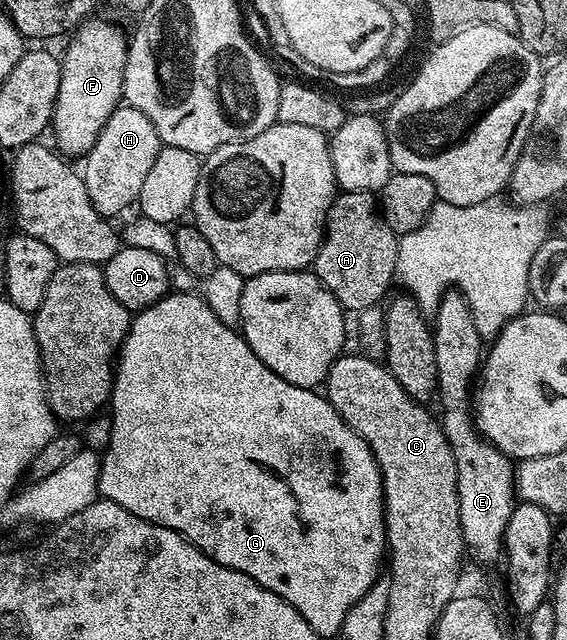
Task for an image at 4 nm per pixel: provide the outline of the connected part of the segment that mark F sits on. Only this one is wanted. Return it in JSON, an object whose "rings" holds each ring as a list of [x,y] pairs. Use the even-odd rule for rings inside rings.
{"rings":[[[90,17],[72,31],[69,47],[60,55],[61,79],[53,109],[51,135],[57,141],[56,149],[65,156],[88,154],[97,133],[103,124],[107,124],[111,112],[123,98],[125,61],[129,51],[127,34],[96,18]]]}

